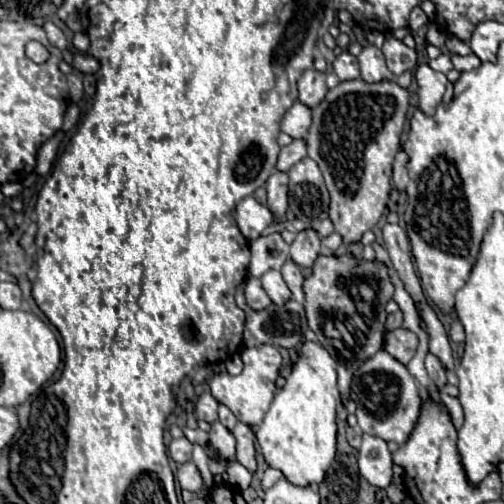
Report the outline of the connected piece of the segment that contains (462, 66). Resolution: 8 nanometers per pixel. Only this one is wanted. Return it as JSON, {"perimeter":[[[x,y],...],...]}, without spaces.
{"perimeter":[[[451,54],[451,62],[455,66],[455,70],[459,72],[465,72],[465,70],[473,70],[481,64],[481,60],[475,56],[475,54],[469,54],[469,56],[459,56],[459,54]]]}

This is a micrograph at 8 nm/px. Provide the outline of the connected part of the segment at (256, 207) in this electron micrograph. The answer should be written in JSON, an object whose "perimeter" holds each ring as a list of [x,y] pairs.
{"perimeter":[[[253,196],[249,198],[243,198],[239,204],[237,204],[237,226],[241,230],[241,234],[253,242],[261,236],[261,232],[273,222],[273,216],[269,212],[267,206],[259,204]]]}

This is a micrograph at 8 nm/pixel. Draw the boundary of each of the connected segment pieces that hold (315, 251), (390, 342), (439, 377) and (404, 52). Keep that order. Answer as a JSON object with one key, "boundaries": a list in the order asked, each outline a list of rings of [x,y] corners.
{"boundaries":[[[[305,228],[305,230],[297,232],[297,236],[291,244],[291,258],[301,268],[313,266],[313,262],[319,256],[319,248],[321,248],[321,238],[319,238],[317,230],[315,228]]],[[[405,328],[385,332],[383,336],[383,348],[401,364],[409,364],[409,360],[415,356],[417,344],[419,344],[417,336]]],[[[431,352],[427,354],[427,358],[425,358],[425,368],[427,368],[431,380],[433,380],[437,386],[443,386],[443,384],[447,382],[447,378],[445,378],[445,368],[443,368],[441,360],[439,360],[435,354],[431,354]]],[[[387,38],[385,44],[383,44],[383,54],[385,54],[385,60],[387,60],[387,68],[399,76],[407,70],[413,70],[417,66],[417,56],[415,56],[415,50],[407,48],[401,40],[395,40],[395,38]]]]}

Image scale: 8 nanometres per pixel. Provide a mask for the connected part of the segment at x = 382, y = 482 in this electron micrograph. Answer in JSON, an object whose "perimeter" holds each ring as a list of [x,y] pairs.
{"perimeter":[[[363,434],[363,442],[359,448],[359,474],[377,488],[387,488],[391,484],[391,468],[393,468],[393,460],[391,460],[391,452],[387,450],[387,442],[371,436],[371,434]]]}

